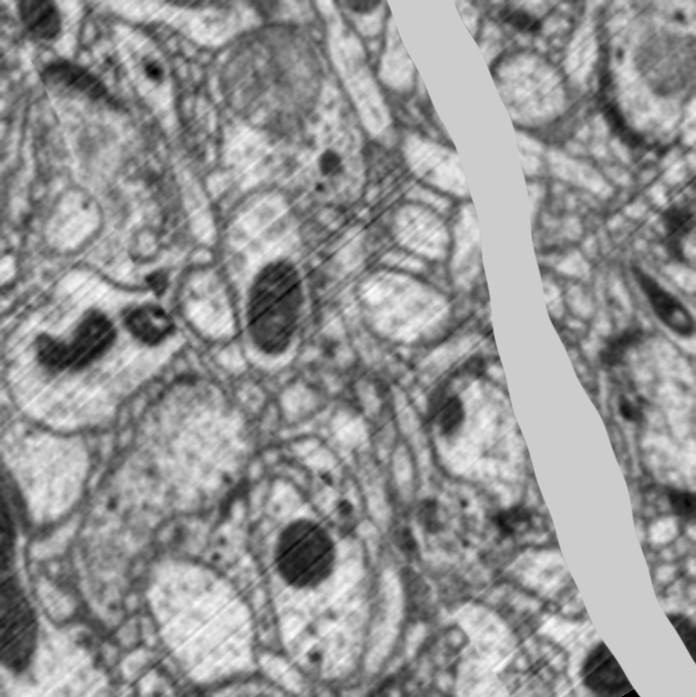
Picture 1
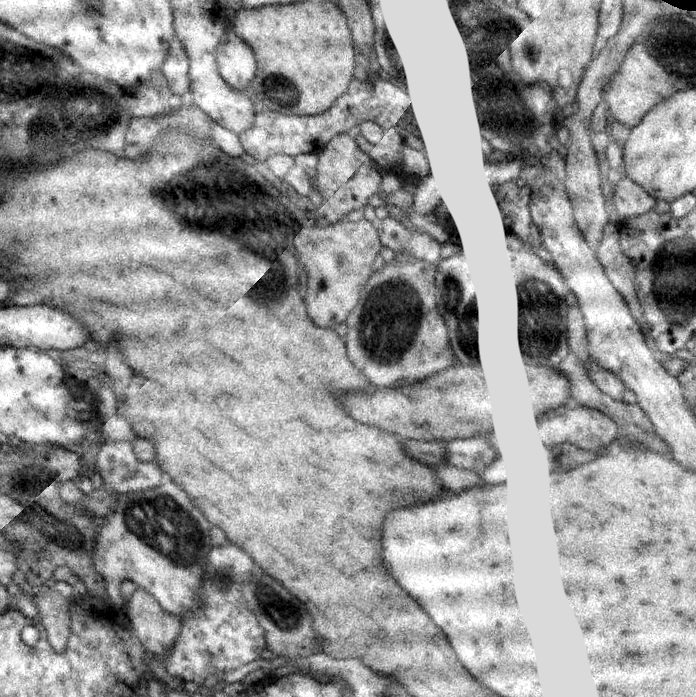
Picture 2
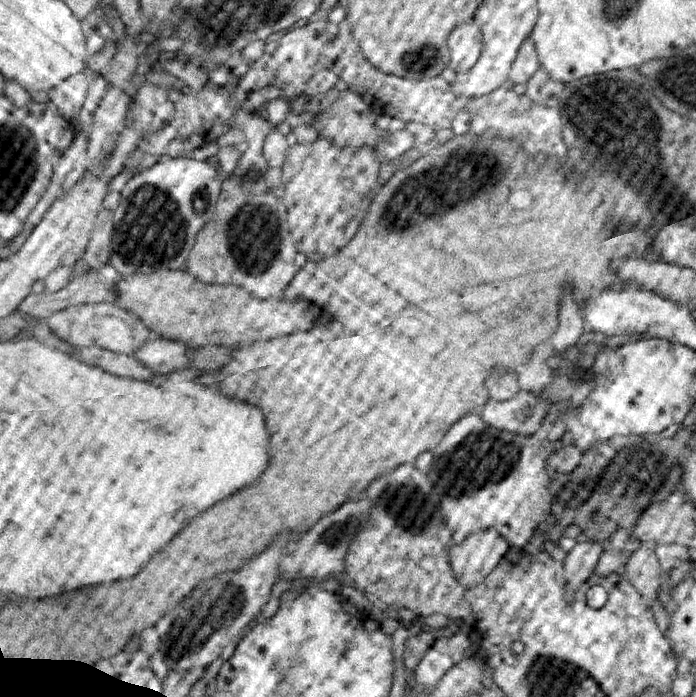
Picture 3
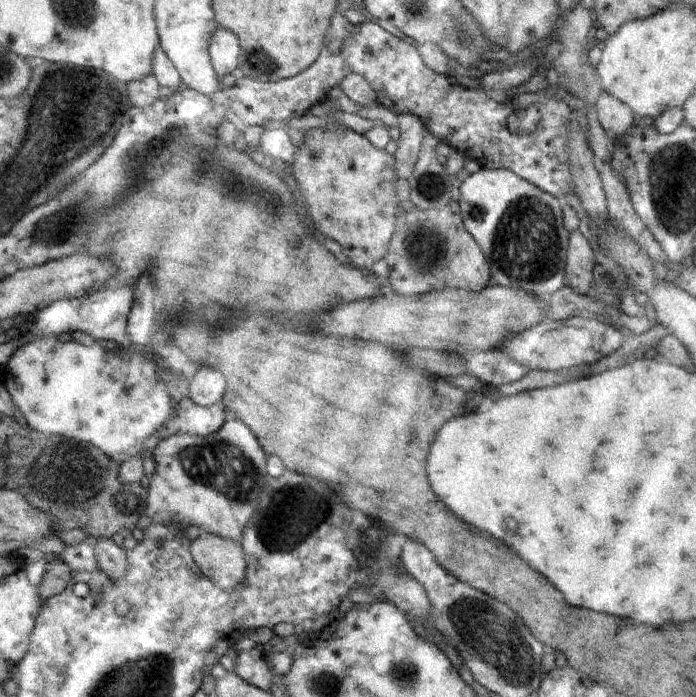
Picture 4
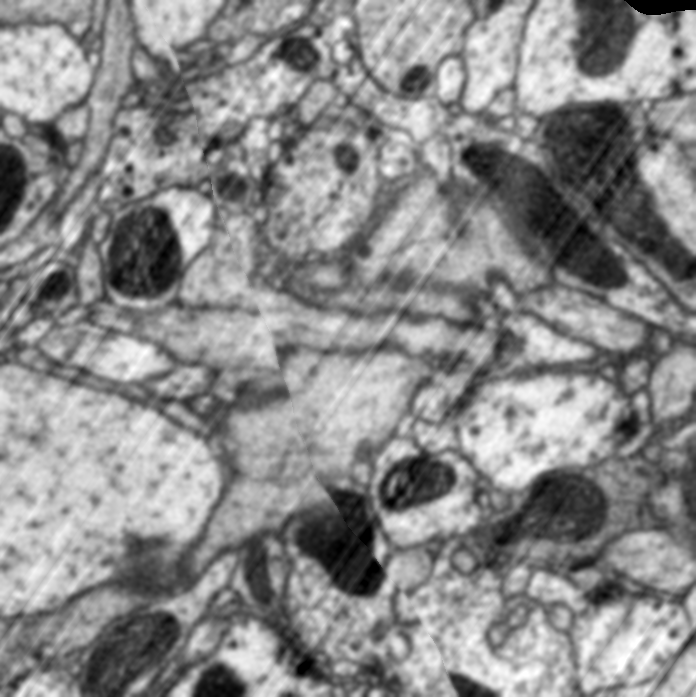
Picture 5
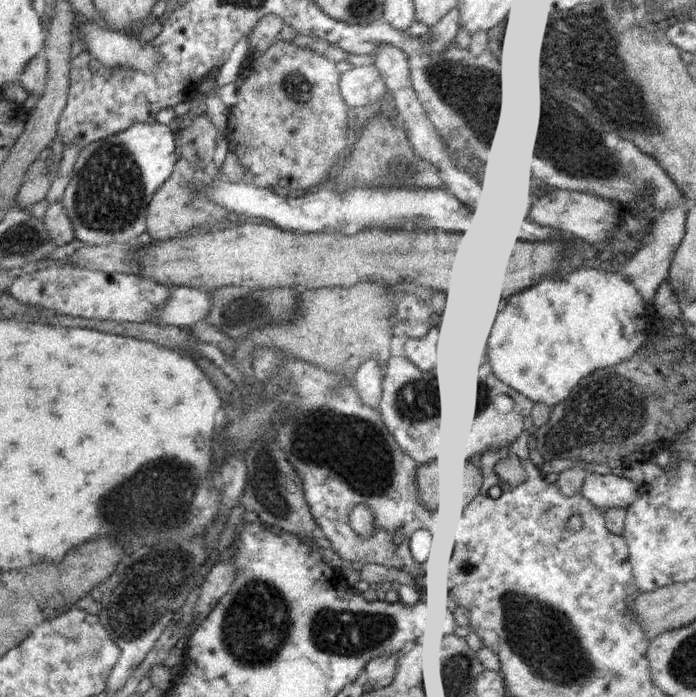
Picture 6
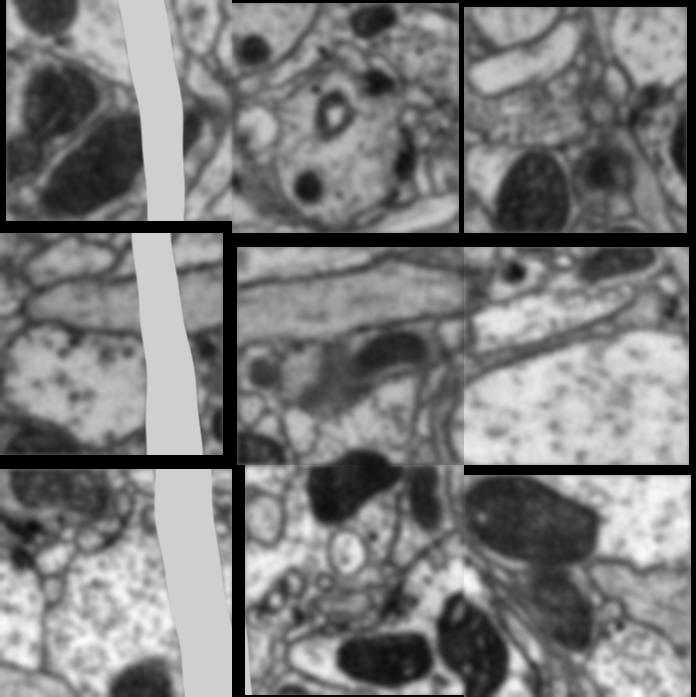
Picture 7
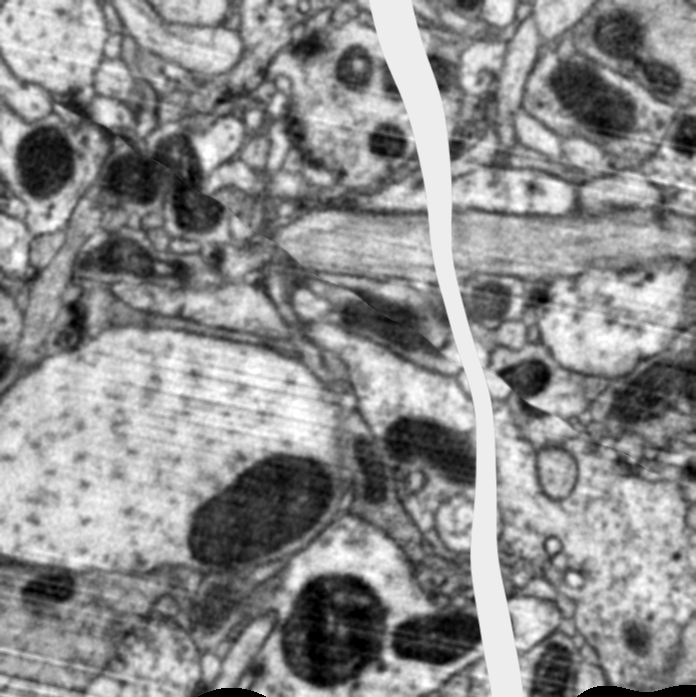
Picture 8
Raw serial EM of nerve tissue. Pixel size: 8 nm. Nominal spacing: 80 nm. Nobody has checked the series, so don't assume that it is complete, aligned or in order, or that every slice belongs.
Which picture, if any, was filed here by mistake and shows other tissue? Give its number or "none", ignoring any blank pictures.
1

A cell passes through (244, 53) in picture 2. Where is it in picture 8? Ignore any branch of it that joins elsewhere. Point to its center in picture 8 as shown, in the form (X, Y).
(499, 8)

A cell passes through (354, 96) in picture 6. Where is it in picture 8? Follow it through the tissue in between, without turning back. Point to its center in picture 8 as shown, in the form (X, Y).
(481, 61)

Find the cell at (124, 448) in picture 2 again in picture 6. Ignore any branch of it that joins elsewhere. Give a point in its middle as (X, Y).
(424, 353)

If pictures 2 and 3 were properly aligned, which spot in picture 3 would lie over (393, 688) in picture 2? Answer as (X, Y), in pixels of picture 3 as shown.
(226, 590)

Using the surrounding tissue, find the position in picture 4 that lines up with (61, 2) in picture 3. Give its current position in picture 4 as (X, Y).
(625, 20)

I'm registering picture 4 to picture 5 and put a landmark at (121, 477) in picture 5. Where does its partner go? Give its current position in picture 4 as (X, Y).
(526, 464)

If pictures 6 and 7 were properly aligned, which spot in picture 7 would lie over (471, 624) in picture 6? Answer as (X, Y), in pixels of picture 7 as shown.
(270, 663)

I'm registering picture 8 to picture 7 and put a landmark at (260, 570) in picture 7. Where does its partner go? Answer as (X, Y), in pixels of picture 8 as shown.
(568, 528)

